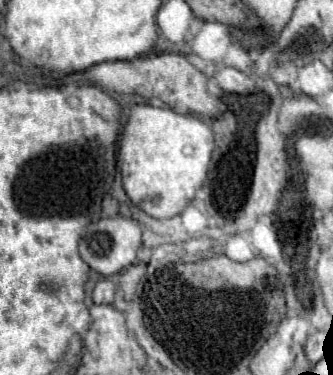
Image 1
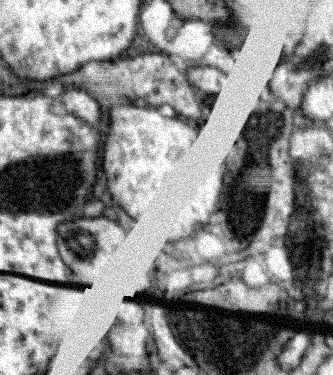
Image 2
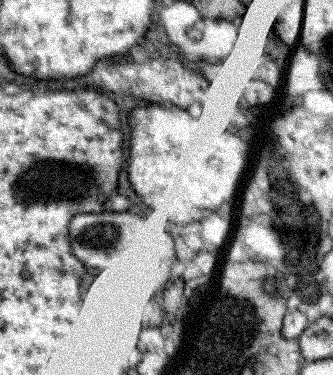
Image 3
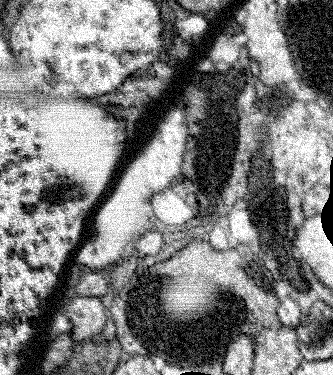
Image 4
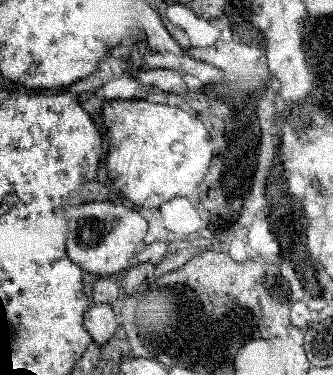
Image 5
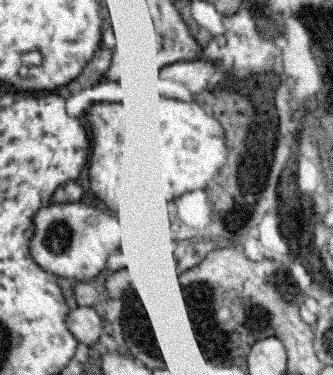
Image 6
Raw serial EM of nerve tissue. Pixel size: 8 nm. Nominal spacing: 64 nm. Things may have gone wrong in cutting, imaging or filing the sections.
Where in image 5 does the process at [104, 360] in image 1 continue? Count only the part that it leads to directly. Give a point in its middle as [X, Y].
[101, 321]

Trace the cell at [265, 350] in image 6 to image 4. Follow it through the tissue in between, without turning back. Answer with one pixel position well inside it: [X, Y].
[237, 366]

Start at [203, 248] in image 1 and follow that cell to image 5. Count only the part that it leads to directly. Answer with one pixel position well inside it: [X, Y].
[157, 251]

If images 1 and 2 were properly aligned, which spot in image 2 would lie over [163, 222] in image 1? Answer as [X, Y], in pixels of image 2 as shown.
[177, 247]

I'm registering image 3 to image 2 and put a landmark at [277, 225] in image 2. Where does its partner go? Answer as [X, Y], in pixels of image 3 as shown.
[259, 203]

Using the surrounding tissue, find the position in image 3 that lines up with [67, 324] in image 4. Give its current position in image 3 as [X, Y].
[137, 360]

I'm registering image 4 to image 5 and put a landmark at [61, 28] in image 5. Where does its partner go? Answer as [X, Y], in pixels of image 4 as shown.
[82, 40]

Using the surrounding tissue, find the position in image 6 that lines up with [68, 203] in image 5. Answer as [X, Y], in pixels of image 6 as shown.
[46, 208]

